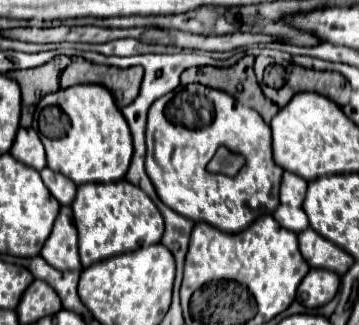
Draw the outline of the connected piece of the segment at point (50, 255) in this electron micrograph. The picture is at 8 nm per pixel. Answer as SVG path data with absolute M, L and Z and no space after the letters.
M60 206L52 234L44 242L40 254L56 270L82 270L78 258L78 232L70 206Z

